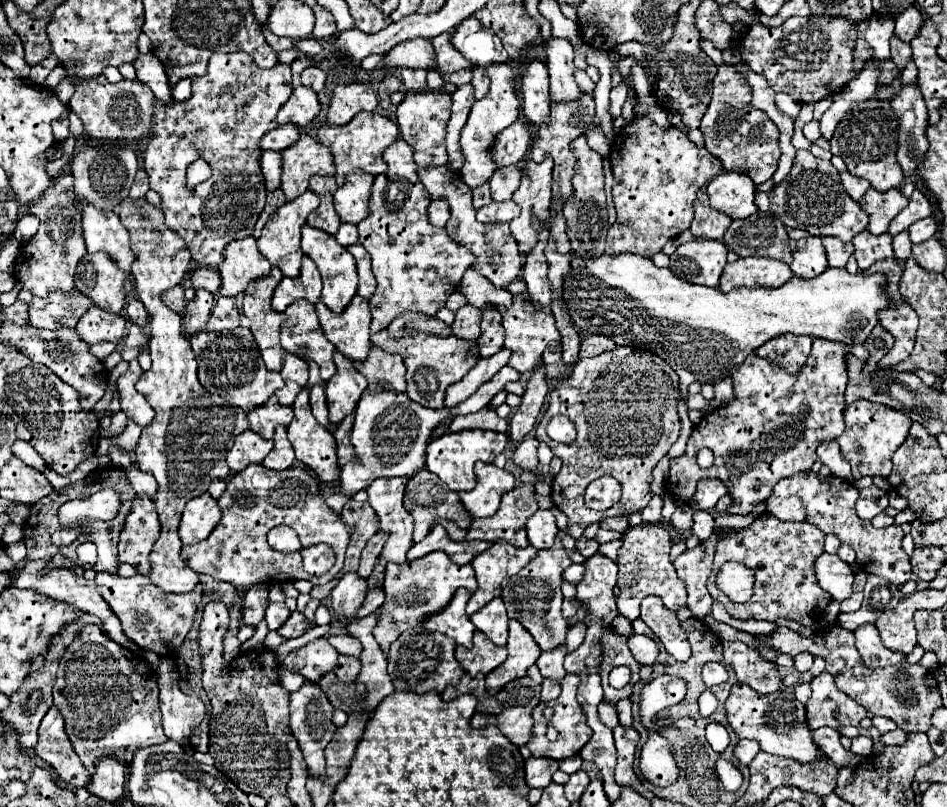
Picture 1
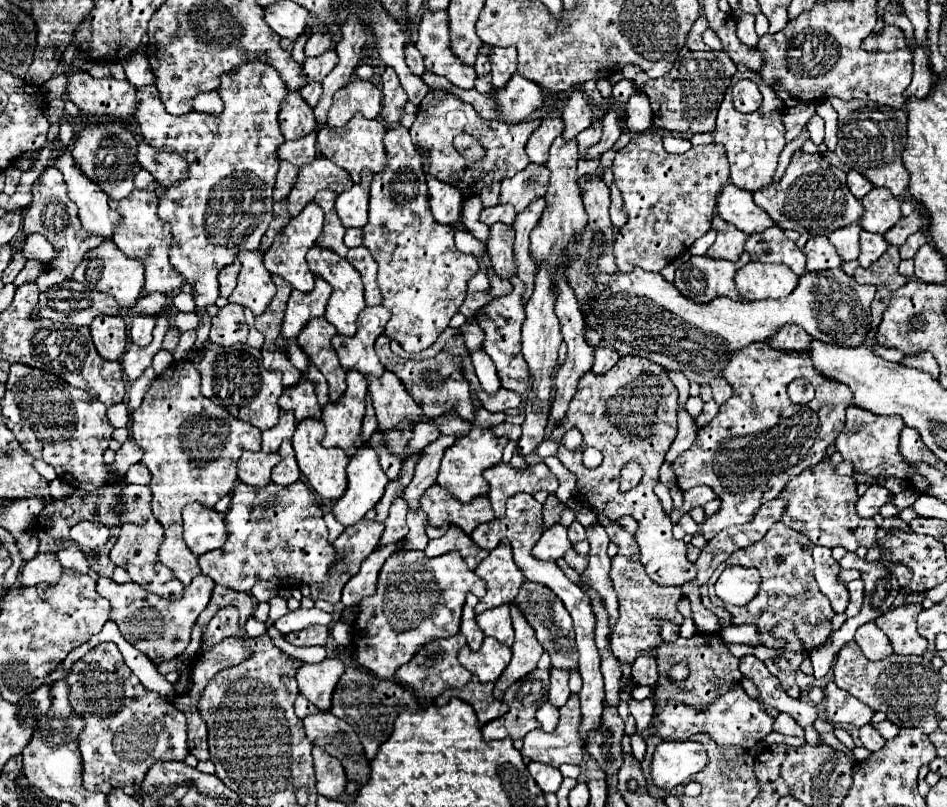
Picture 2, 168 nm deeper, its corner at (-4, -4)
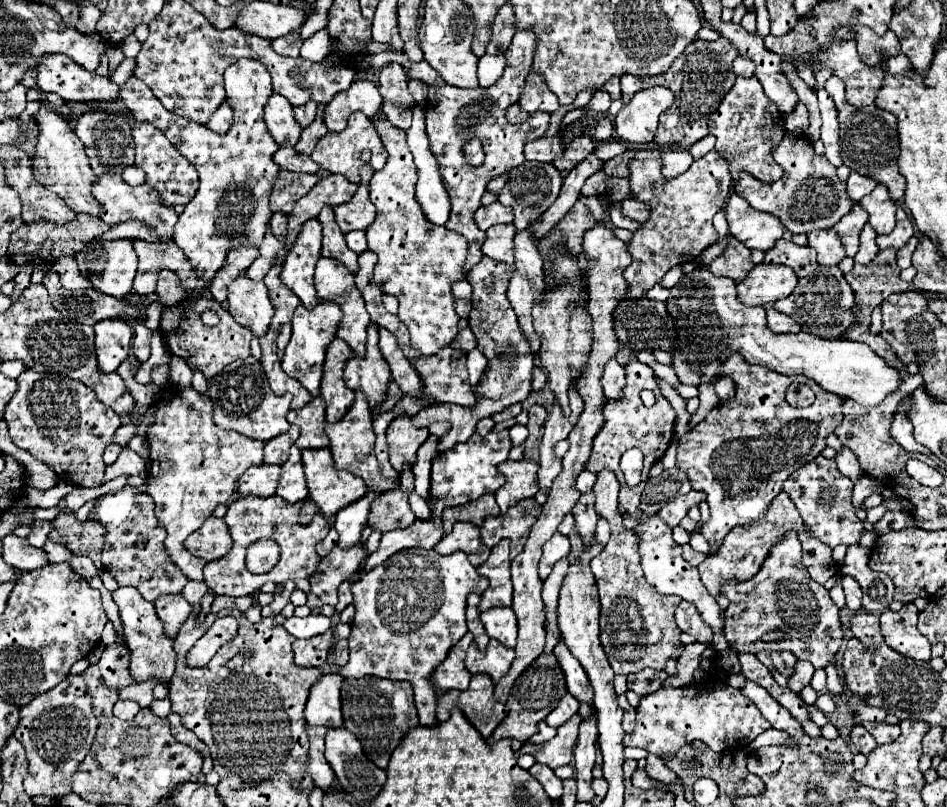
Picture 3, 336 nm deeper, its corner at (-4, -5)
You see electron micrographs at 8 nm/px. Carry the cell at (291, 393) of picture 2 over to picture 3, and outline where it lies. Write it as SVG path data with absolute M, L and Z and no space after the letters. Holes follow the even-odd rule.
M315 397L311 403L297 411L289 411L287 415L289 423L297 423L301 427L301 439L295 443L301 451L303 449L315 449L315 447L327 447L329 439L325 437L325 403L323 399Z

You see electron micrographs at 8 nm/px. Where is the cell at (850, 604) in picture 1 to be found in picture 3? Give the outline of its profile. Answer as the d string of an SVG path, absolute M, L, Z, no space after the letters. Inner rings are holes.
M843 577L843 591L845 591L845 601L851 611L861 609L861 587L853 577Z

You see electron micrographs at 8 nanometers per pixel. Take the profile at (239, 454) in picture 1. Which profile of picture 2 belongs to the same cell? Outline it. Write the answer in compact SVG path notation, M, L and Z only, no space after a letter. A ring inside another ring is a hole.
M243 450L237 468L239 468L239 480L251 486L265 486L271 478L271 468L279 462L279 454L271 452L251 452Z

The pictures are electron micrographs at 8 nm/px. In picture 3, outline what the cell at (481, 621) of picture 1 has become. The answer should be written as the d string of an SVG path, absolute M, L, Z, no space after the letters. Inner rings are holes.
M495 607L481 613L481 621L489 637L497 639L505 647L515 647L517 619L511 607Z

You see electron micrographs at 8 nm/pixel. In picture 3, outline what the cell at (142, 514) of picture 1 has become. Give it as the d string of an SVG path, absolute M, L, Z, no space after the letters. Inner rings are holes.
M125 485L117 493L107 493L95 501L89 517L105 525L105 543L101 551L103 569L109 571L119 587L135 587L145 601L153 601L165 593L181 593L187 585L185 575L173 563L165 549L165 527L153 513L153 499L139 493L137 487Z

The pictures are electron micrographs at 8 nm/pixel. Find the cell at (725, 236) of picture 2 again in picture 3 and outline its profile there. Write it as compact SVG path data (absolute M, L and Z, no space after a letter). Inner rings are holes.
M731 237L725 253L711 263L709 271L713 275L729 277L735 283L739 283L747 277L747 273L753 269L753 265L755 263L751 261L751 251L743 243L737 243L737 239Z

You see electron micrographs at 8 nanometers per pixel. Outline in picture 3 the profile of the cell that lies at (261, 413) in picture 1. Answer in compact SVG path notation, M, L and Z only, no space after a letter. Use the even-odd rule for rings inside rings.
M291 425L291 429L285 435L279 435L277 439L271 439L265 443L265 463L267 465L283 465L289 457L289 447L299 439L299 427Z

